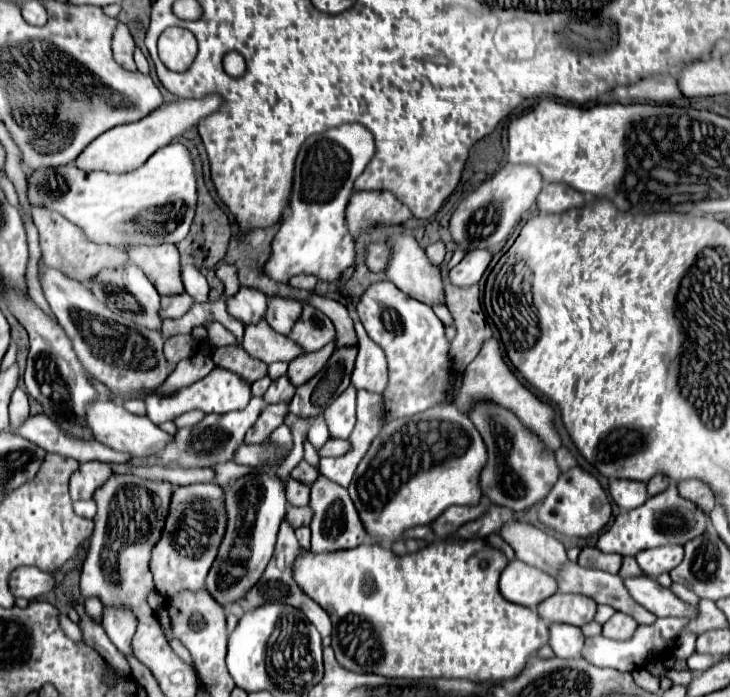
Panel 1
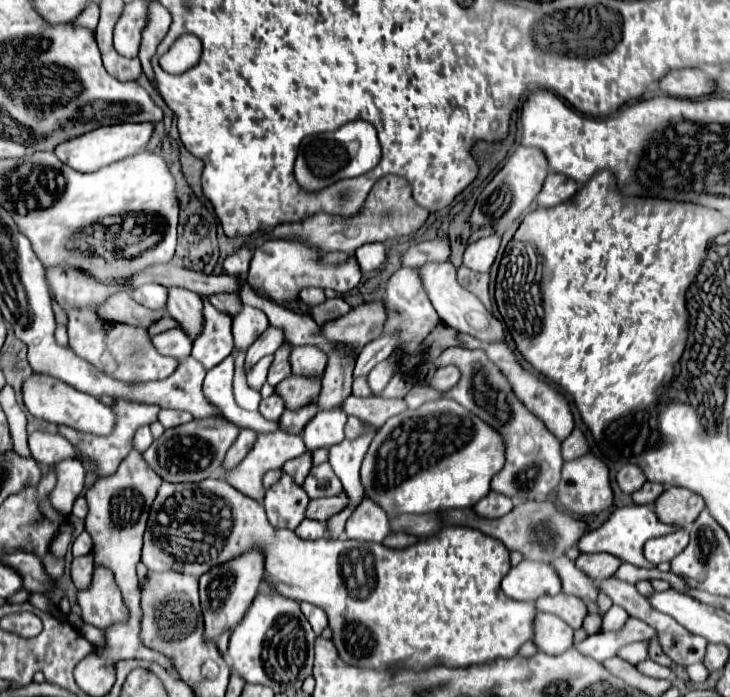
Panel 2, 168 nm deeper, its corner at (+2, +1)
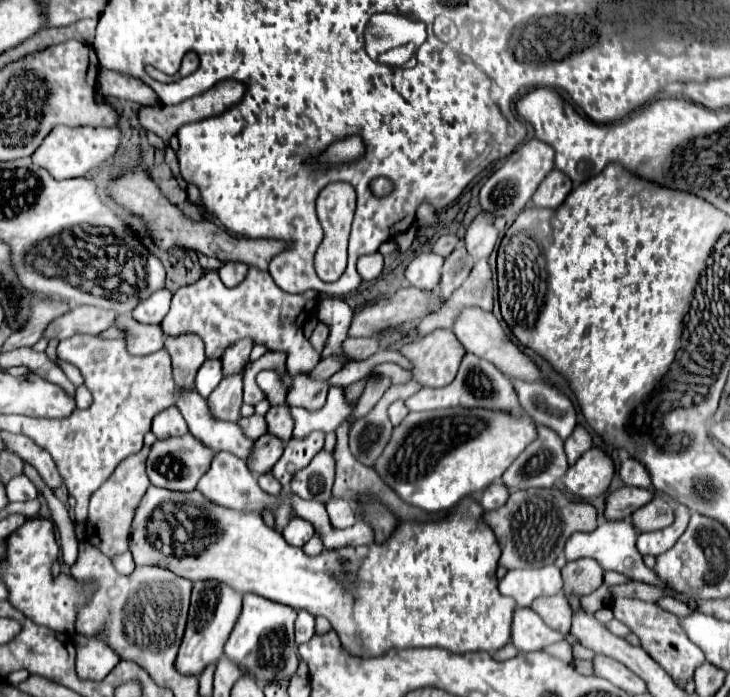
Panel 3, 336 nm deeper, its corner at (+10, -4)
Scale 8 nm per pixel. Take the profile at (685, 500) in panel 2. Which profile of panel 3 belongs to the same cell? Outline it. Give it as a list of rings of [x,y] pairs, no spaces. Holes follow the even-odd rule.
[[[654,497],[648,505],[634,511],[632,523],[638,529],[638,533],[664,529],[670,523],[674,523],[674,507],[668,501],[664,501],[662,497]]]

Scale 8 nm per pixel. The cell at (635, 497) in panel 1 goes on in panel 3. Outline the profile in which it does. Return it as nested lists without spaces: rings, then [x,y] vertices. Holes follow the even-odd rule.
[[[626,459],[620,465],[620,479],[624,481],[626,487],[650,487],[650,477],[646,473],[646,469],[642,469],[644,465],[634,461],[634,459]]]

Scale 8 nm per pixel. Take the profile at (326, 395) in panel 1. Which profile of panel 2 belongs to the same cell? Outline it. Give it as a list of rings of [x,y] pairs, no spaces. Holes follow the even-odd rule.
[[[310,404],[310,406],[306,406],[306,408],[302,408],[302,410],[296,410],[296,412],[286,410],[286,412],[280,416],[278,426],[280,426],[282,432],[288,432],[288,434],[302,434],[304,426],[306,426],[308,420],[316,414],[316,410],[318,410],[316,404]]]

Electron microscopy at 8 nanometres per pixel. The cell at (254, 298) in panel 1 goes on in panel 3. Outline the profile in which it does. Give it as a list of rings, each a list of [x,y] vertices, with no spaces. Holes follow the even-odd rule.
[[[238,339],[238,343],[232,343],[222,355],[224,375],[232,375],[232,373],[238,373],[238,371],[244,371],[244,365],[248,363],[252,347],[254,347],[252,339]]]

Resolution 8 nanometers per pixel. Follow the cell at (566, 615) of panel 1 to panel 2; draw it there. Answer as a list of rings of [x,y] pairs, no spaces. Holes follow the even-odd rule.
[[[560,592],[556,596],[542,596],[542,598],[538,598],[536,600],[536,608],[542,610],[542,612],[550,612],[550,614],[560,616],[574,630],[578,630],[582,626],[582,620],[588,614],[586,604],[580,598],[568,596],[564,592]]]

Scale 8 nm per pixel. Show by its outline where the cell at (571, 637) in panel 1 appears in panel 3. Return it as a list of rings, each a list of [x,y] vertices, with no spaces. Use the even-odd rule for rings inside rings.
[[[518,607],[512,619],[512,643],[518,651],[542,651],[544,647],[562,641],[564,637],[546,627],[542,617],[530,607]]]

